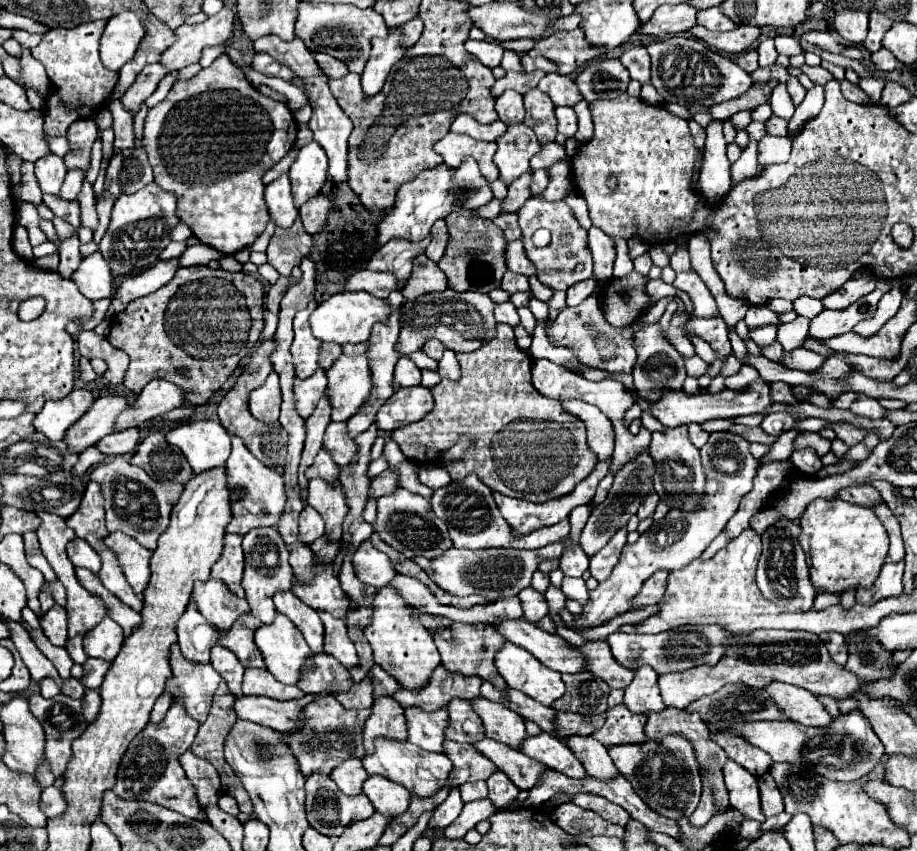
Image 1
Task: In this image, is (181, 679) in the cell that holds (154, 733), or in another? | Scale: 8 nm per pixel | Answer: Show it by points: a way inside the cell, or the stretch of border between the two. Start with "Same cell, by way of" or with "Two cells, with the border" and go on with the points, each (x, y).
Two cells, with the border (173, 701), (181, 701), (189, 717), (192, 717), (193, 721), (199, 722), (201, 725)

